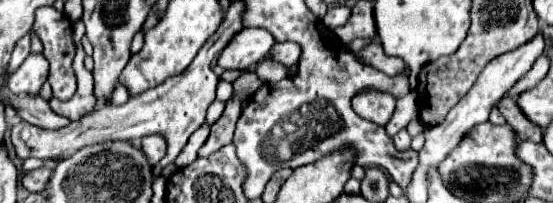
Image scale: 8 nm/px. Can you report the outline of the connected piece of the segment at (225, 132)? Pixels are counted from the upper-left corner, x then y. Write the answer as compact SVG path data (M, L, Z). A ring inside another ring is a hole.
M236 94L226 102L226 108L224 108L222 116L212 124L212 132L198 152L200 156L210 156L216 150L220 150L222 146L232 142L234 128L236 128L236 122L240 118L240 112L242 112L242 100L244 100L244 96Z

